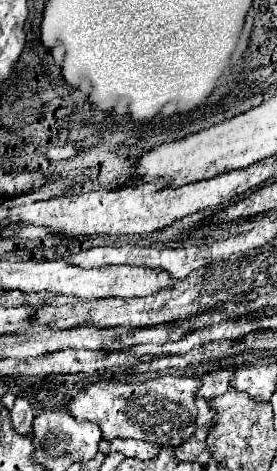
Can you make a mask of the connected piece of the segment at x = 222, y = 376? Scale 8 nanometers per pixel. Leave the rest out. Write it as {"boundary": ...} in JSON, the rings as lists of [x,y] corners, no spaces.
{"boundary":[[[215,369],[215,371],[205,373],[201,377],[201,387],[199,387],[197,397],[211,399],[211,397],[217,397],[217,395],[223,395],[225,391],[231,389],[229,379],[231,379],[231,369]]]}

